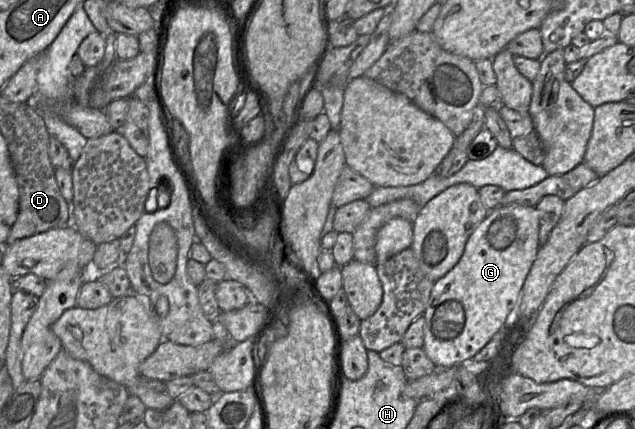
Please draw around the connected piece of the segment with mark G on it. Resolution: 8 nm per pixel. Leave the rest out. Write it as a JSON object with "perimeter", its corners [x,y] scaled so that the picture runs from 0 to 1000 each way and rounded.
{"perimeter":[[[798,478],[772,490],[740,548],[723,611],[679,676],[666,727],[666,816],[687,855],[720,855],[740,844],[789,767],[809,755],[809,732],[849,571],[847,490]]]}

